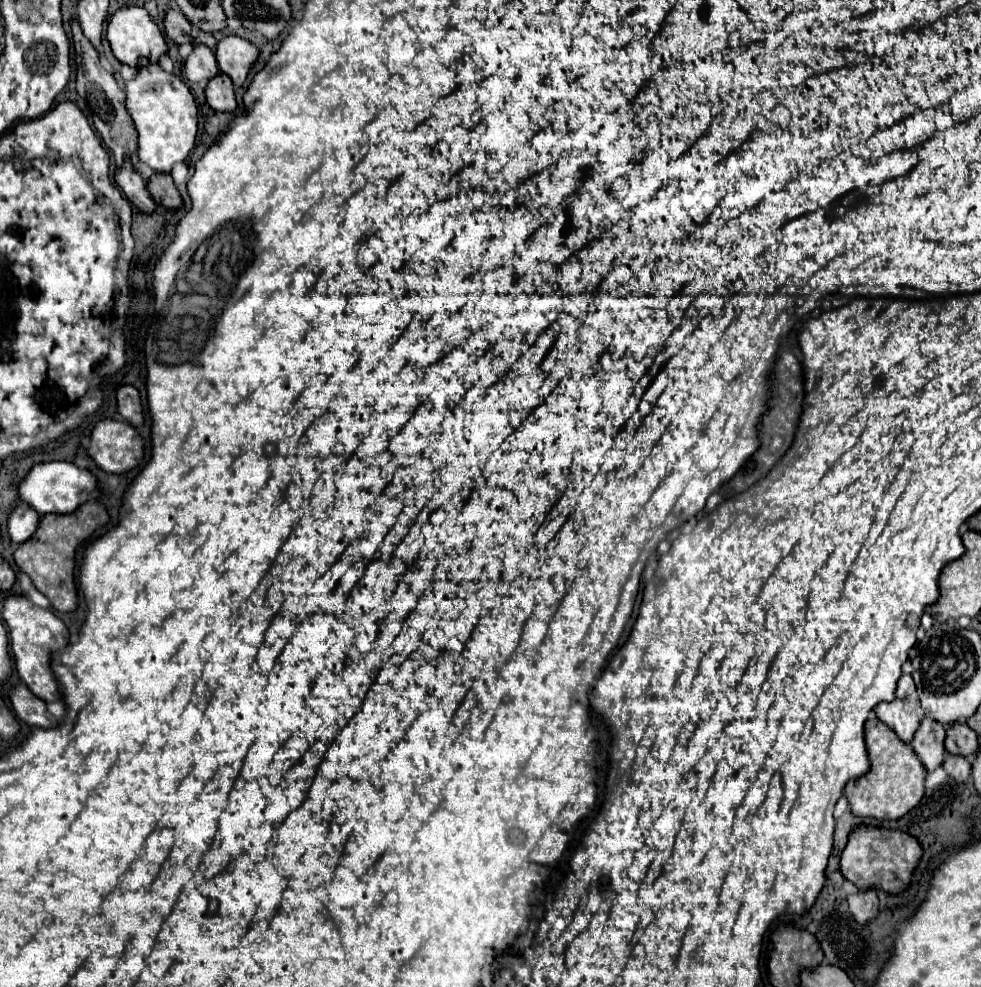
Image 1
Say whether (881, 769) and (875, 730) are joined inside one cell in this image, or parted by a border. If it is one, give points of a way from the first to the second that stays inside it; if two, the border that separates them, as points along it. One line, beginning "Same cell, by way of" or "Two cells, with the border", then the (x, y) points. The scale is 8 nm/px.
Same cell, by way of (872, 747)

